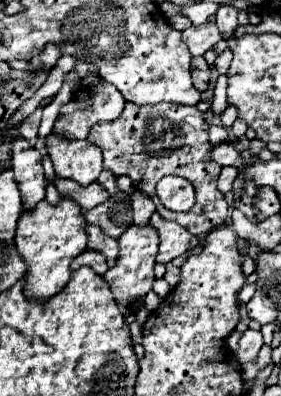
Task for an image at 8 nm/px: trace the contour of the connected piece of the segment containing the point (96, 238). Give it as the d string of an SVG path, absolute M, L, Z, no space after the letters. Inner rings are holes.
M87 224L87 226L85 226L85 232L87 232L87 238L89 238L87 250L101 252L101 254L105 254L107 258L117 258L117 252L119 252L117 240L111 240L111 236L105 236L105 234L101 232L101 228L95 226L95 224Z

